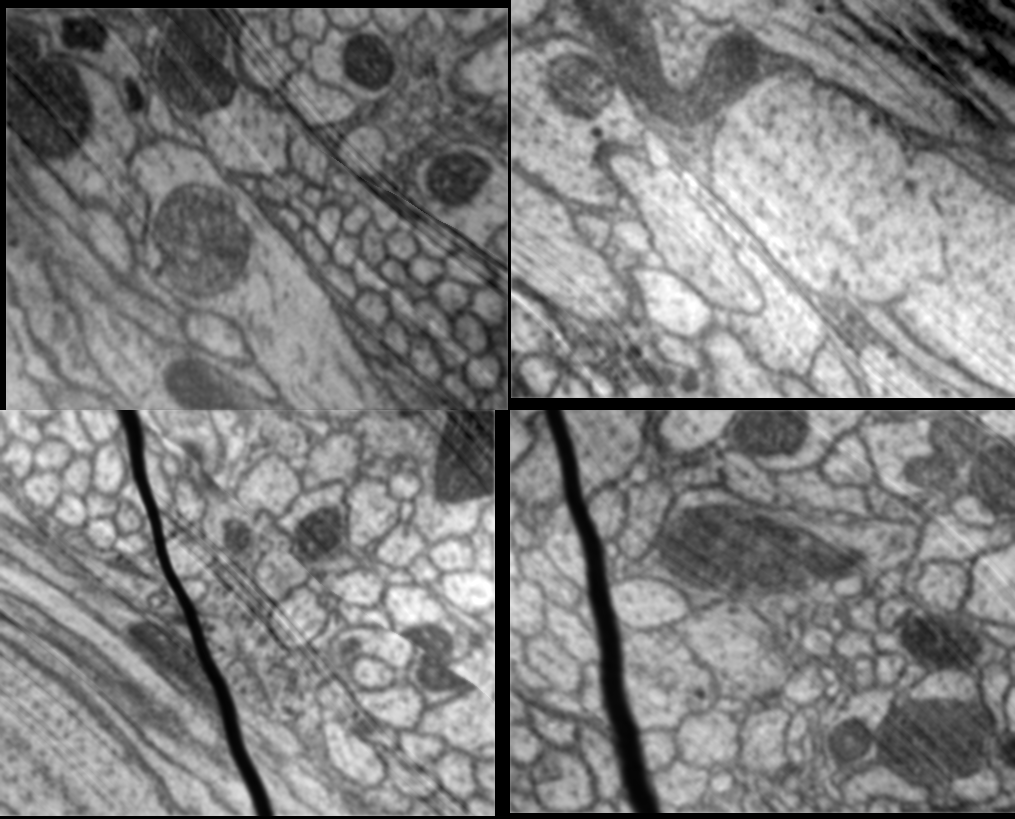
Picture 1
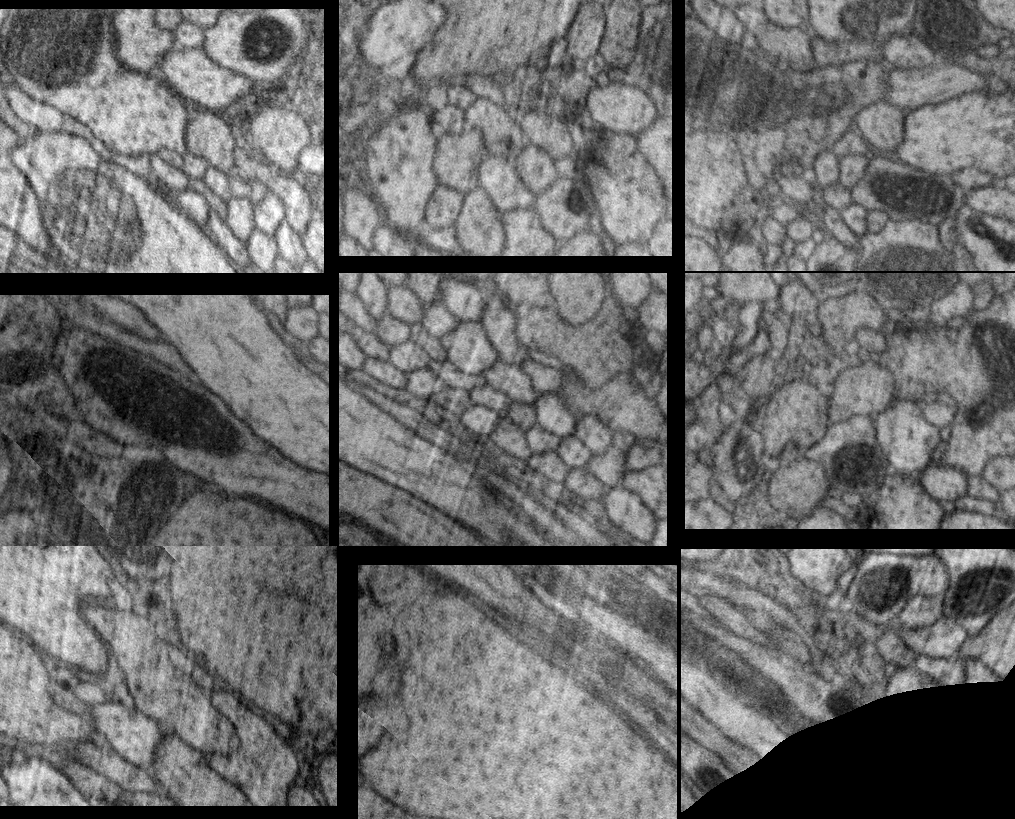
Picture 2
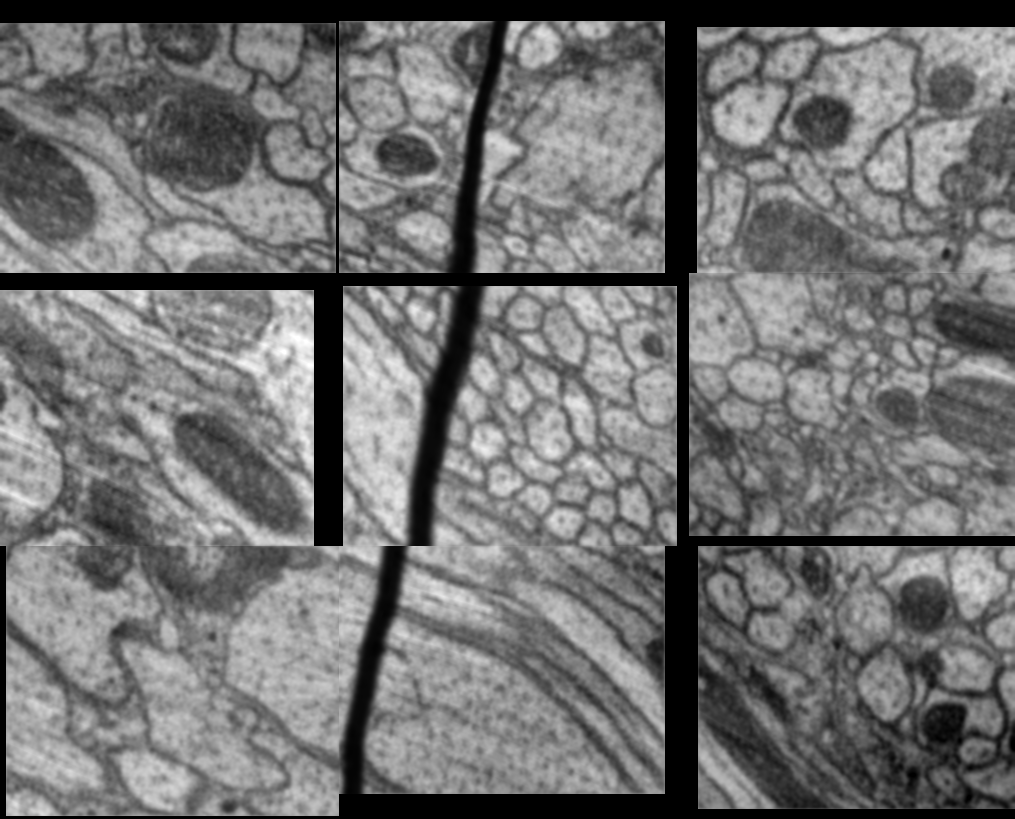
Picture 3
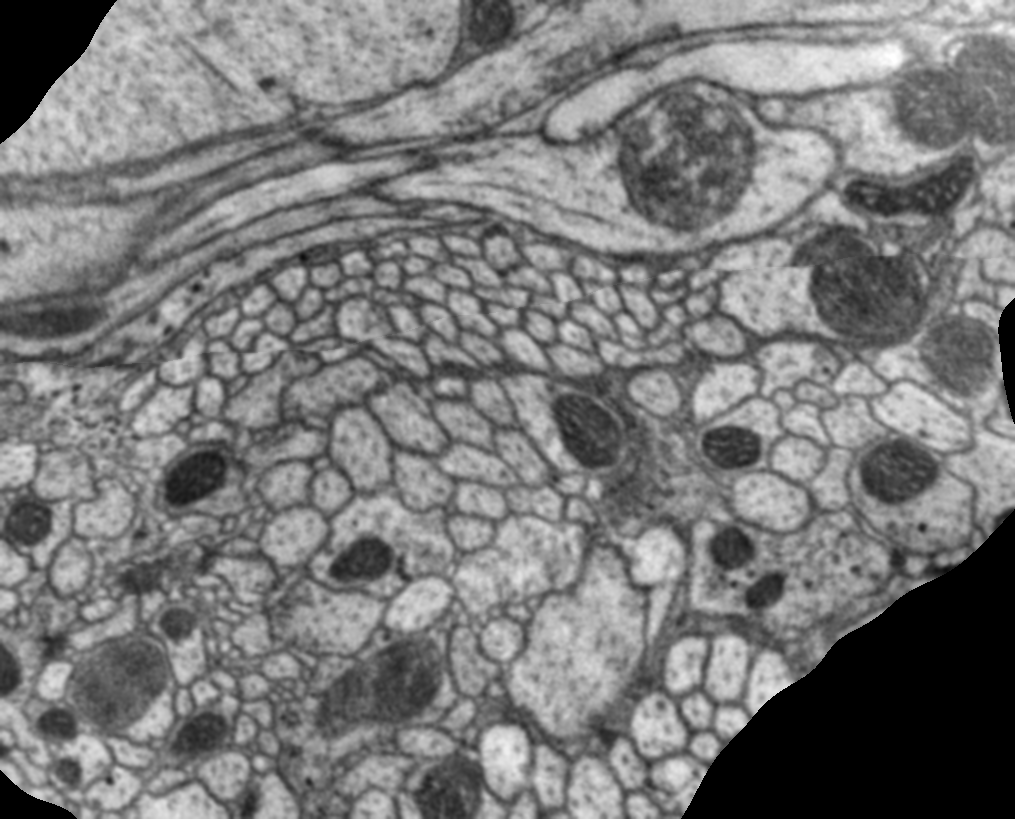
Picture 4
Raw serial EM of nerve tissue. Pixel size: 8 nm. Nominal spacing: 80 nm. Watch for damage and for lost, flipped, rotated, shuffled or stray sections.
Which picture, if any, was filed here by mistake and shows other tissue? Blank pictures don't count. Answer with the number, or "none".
none

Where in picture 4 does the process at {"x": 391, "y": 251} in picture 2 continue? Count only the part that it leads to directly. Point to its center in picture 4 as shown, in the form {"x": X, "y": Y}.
{"x": 525, "y": 350}

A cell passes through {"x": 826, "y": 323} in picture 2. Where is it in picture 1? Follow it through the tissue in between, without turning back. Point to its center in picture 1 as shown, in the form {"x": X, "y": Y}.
{"x": 878, "y": 781}

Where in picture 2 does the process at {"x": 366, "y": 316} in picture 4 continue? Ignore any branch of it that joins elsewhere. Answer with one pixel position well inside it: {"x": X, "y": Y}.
{"x": 468, "y": 348}

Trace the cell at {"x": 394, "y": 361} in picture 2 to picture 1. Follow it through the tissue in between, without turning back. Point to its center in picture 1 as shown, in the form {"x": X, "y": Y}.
{"x": 483, "y": 372}

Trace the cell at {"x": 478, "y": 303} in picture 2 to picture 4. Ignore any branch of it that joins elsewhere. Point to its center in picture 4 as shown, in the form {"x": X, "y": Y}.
{"x": 436, "y": 350}

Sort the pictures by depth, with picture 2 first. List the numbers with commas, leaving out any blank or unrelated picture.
2, 3, 1, 4

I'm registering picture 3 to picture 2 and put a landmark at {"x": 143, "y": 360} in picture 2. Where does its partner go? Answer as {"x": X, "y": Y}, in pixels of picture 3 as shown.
{"x": 244, "y": 432}

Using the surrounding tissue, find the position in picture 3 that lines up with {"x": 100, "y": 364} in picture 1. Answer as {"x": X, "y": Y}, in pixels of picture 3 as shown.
{"x": 109, "y": 411}

